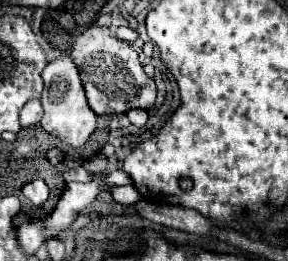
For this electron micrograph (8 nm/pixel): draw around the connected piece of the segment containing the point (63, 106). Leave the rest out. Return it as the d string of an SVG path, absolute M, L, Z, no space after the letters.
M61 55L55 61L51 61L45 69L43 69L43 95L41 95L41 103L45 109L45 115L41 119L41 127L51 133L53 137L61 139L63 143L71 145L71 147L83 147L89 139L89 135L95 131L97 125L97 117L95 113L89 109L87 99L85 99L85 91L79 79L79 71L75 67L75 63L67 57Z

